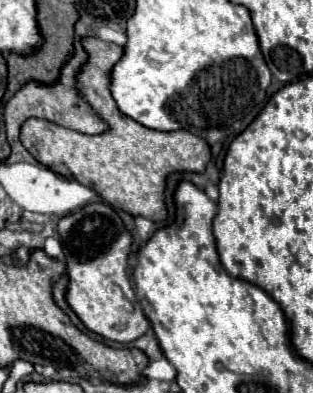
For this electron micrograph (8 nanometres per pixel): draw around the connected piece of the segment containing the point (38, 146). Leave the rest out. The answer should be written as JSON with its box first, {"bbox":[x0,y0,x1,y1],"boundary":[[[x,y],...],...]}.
{"bbox":[20,37,210,221],"boundary":[[[84,37],[82,47],[88,53],[88,63],[84,63],[82,71],[76,75],[78,89],[80,89],[82,97],[86,97],[88,105],[98,115],[102,115],[102,119],[106,121],[106,125],[108,125],[106,133],[82,135],[82,133],[70,131],[66,127],[58,127],[58,125],[52,125],[48,121],[32,117],[30,121],[26,121],[26,125],[22,125],[20,141],[38,163],[46,165],[48,169],[54,169],[56,173],[60,173],[64,177],[68,177],[68,171],[70,171],[72,179],[76,179],[78,183],[82,183],[86,187],[92,187],[112,207],[124,209],[130,215],[142,215],[146,219],[150,219],[150,221],[162,221],[166,217],[164,181],[166,181],[168,173],[172,173],[172,171],[198,171],[198,173],[202,173],[206,169],[208,159],[210,159],[210,147],[200,137],[196,137],[196,135],[192,135],[188,131],[162,133],[162,131],[146,129],[144,125],[138,125],[136,121],[130,121],[130,117],[126,117],[124,113],[120,113],[116,109],[116,103],[114,103],[114,99],[110,95],[110,87],[108,87],[110,85],[110,69],[120,59],[122,47],[118,47],[114,43],[100,41],[96,37]]]}

